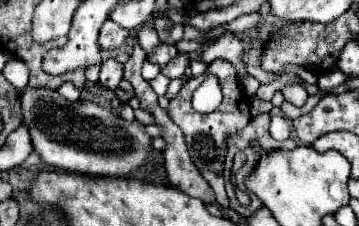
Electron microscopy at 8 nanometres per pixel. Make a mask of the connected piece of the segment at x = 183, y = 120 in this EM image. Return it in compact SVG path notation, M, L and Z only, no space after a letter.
M215 59L213 63L209 63L207 71L211 75L217 75L219 79L219 85L223 89L223 103L213 111L213 113L197 113L193 107L191 107L191 95L193 91L197 89L197 85L201 81L205 81L207 73L205 75L199 75L199 77L193 77L191 81L187 81L187 85L181 87L181 91L177 93L177 97L171 101L171 107L169 107L169 115L171 119L179 125L179 129L183 131L185 135L185 141L187 141L187 149L189 149L189 155L193 157L193 163L197 165L197 169L201 171L201 175L205 177L205 181L211 185L211 189L215 191L215 199L217 203L223 207L223 209L229 209L229 199L225 195L225 185L223 185L223 161L225 161L225 143L231 135L235 135L239 129L243 129L251 115L249 115L249 99L247 95L243 93L241 85L239 85L239 79L237 79L237 73L233 69L233 65L225 59Z

